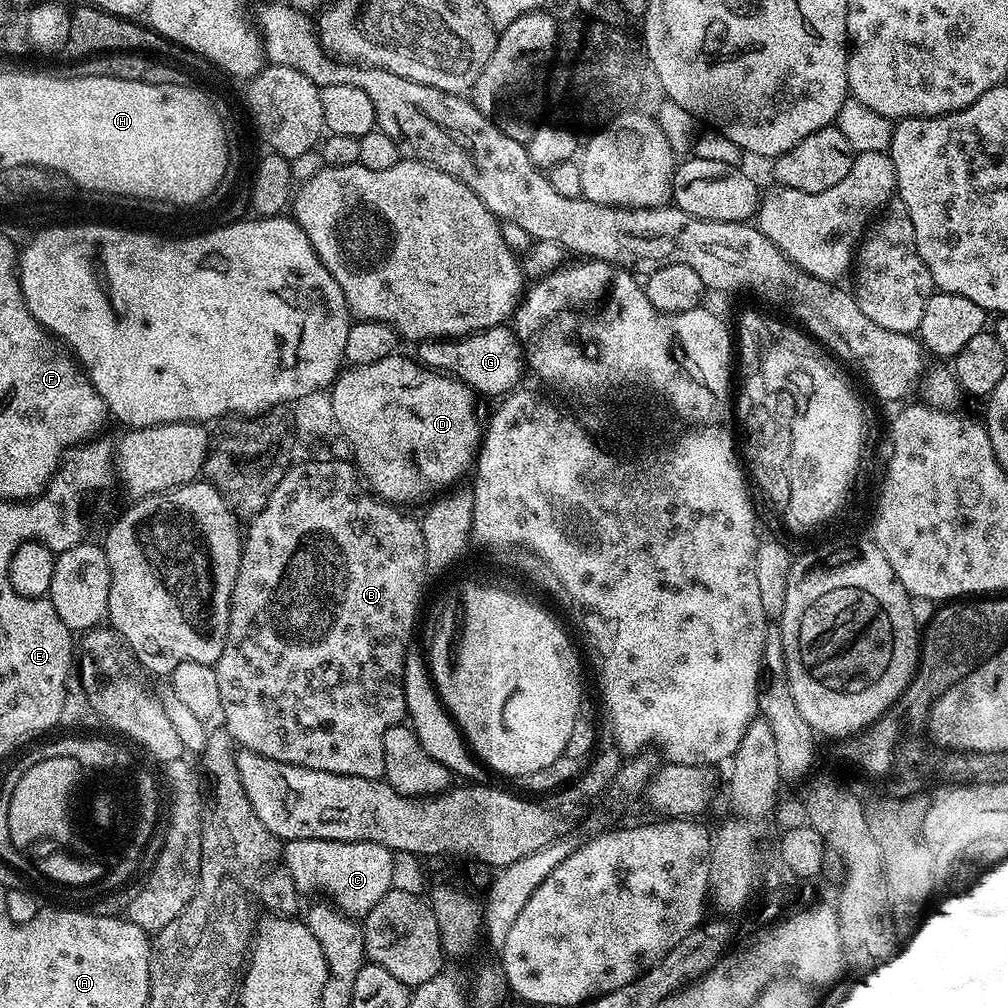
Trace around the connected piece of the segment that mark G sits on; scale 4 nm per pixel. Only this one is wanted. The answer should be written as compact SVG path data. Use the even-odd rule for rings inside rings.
M508 326L485 328L482 332L473 332L471 336L426 340L419 348L418 359L424 367L455 376L481 397L500 398L513 391L519 385L516 383L520 380L520 371L526 368L520 340Z

